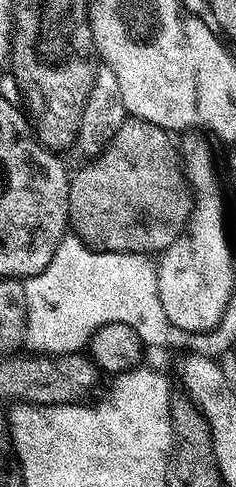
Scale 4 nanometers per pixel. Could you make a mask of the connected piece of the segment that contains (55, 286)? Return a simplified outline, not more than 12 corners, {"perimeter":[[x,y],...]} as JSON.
{"perimeter":[[63,237],[25,278],[26,345],[82,353],[122,323],[172,334],[158,271]]}

